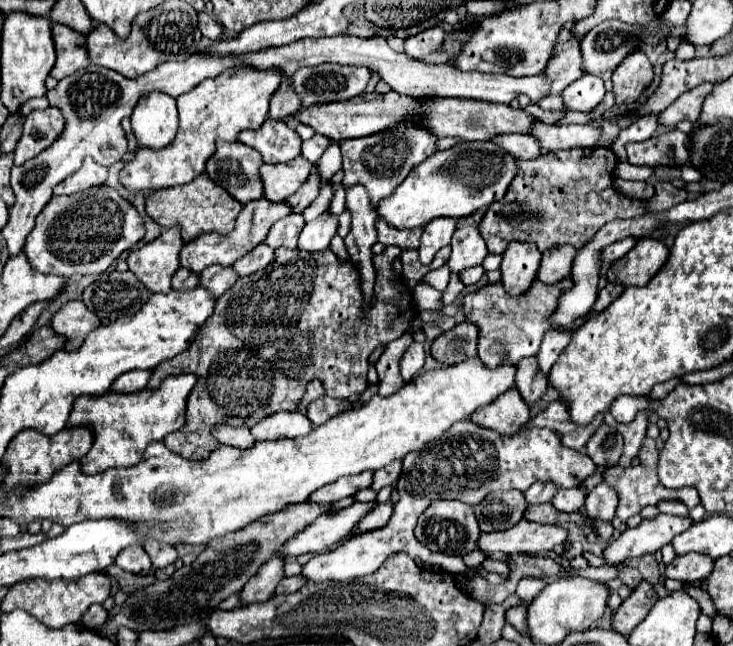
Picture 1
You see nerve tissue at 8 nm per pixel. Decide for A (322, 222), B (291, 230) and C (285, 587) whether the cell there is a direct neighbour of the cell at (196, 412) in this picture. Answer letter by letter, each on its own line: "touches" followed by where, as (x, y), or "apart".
A: touches (312, 251)
B: touches (286, 247)
C: apart

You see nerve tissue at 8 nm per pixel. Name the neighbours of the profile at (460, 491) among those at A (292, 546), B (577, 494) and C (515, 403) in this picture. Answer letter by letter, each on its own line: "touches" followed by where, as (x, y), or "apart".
A: touches (330, 548)
B: touches (568, 487)
C: touches (494, 430)

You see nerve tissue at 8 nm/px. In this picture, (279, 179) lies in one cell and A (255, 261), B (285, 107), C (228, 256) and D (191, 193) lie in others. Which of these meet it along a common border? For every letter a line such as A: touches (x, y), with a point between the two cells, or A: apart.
A: apart
B: apart
C: touches (272, 202)
D: apart

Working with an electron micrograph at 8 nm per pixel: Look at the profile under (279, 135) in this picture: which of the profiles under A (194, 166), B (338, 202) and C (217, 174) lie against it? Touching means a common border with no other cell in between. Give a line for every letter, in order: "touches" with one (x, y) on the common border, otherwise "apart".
A: touches (251, 129)
B: apart
C: touches (253, 148)

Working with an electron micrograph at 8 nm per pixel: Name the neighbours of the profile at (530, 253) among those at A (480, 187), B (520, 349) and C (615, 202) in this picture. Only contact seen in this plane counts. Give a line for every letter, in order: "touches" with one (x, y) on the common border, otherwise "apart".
A: apart
B: touches (513, 295)
C: touches (523, 242)

